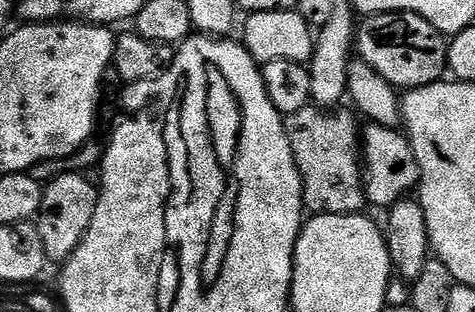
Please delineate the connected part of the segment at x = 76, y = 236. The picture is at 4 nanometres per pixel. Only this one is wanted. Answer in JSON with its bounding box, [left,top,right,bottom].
[36,173,99,264]

